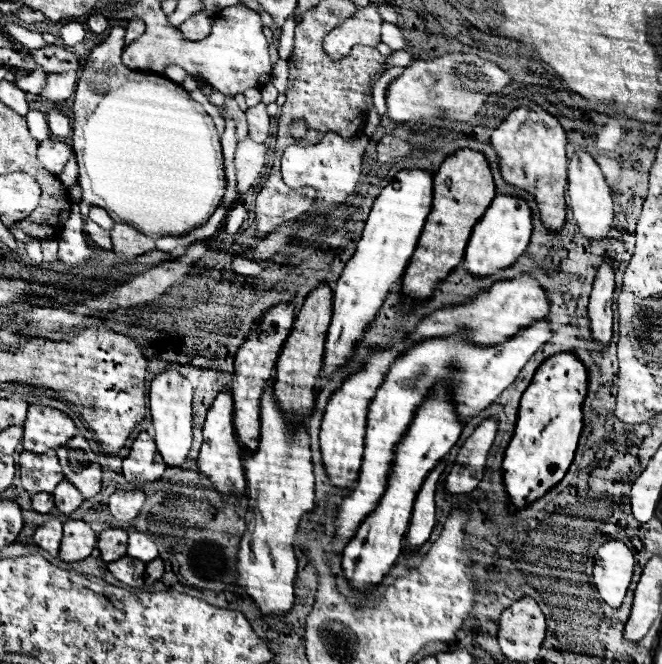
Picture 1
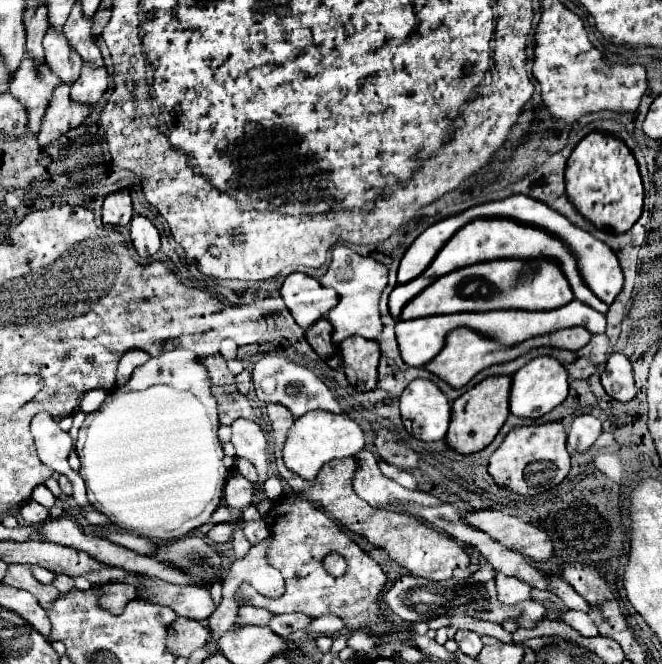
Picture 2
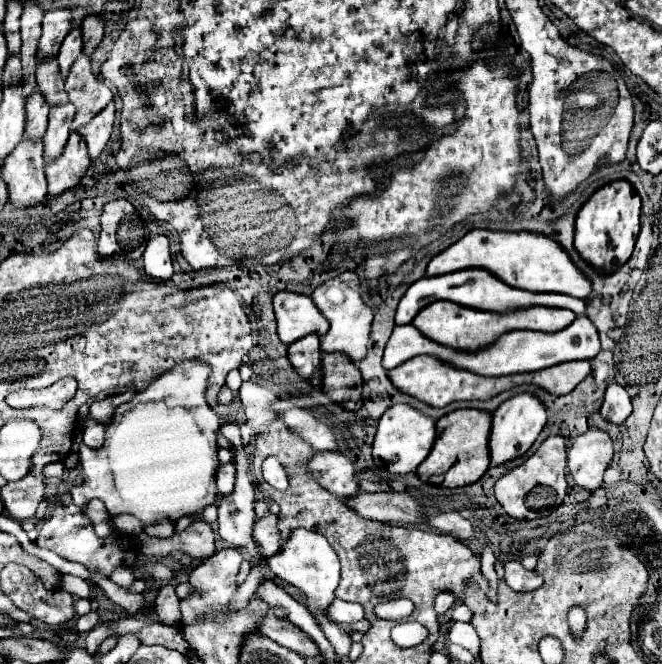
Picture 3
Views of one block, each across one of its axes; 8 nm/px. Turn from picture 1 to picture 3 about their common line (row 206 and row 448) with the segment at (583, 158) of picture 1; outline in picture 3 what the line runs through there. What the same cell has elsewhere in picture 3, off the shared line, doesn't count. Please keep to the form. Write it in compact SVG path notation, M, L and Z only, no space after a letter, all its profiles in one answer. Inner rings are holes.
M592 428L578 436L568 448L568 470L574 482L584 490L602 486L602 474L612 460L612 440L606 432Z

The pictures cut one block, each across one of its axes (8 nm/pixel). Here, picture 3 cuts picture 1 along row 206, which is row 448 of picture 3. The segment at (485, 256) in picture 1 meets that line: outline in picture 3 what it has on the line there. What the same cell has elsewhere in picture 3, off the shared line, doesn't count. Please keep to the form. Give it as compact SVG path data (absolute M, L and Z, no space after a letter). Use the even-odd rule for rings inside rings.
M518 394L506 400L504 404L500 404L500 408L492 414L492 430L490 430L490 440L488 440L492 466L506 464L526 454L526 450L534 444L534 440L542 432L544 424L546 424L546 408L532 394Z

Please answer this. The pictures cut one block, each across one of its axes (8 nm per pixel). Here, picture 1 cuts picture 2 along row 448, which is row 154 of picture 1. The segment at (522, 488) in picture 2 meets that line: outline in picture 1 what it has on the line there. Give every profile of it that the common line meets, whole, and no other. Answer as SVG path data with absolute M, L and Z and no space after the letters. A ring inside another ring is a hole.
M528 104L510 112L510 116L492 132L492 146L498 154L500 174L510 184L528 192L536 204L542 224L548 232L560 232L566 222L566 186L568 158L566 132L560 122L536 104Z

